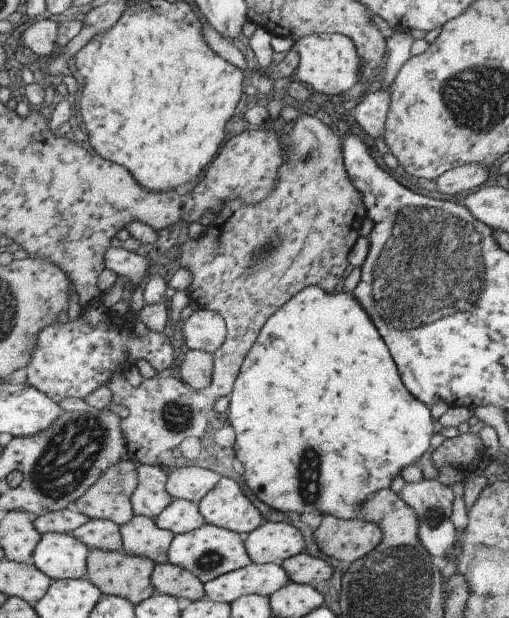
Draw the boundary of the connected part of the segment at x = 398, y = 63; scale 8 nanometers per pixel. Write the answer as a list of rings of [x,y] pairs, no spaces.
[[[396,30],[386,40],[388,43],[388,55],[384,64],[381,83],[378,87],[388,86],[395,82],[400,69],[413,56],[411,45],[413,45],[414,40],[408,32]]]

